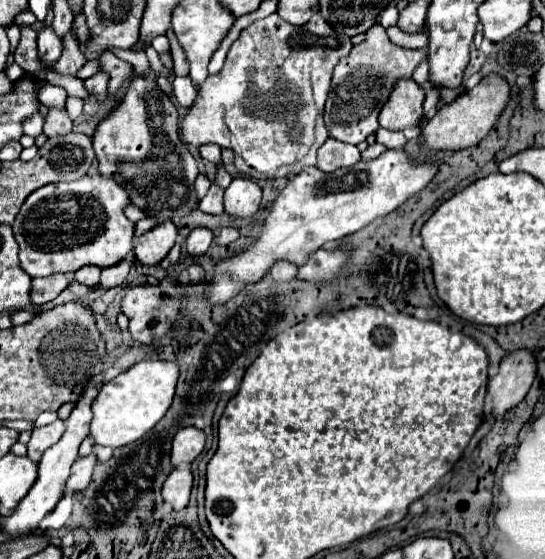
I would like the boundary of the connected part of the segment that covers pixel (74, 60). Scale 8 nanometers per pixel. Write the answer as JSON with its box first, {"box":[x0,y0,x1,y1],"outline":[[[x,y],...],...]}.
{"box":[41,31,87,75],"outline":[[[71,31],[63,37],[61,45],[63,45],[63,51],[61,51],[59,61],[55,61],[55,65],[51,65],[51,67],[43,65],[43,61],[41,61],[41,67],[61,73],[61,75],[77,75],[77,71],[87,63],[83,47],[77,43],[77,39],[73,37]]]}

